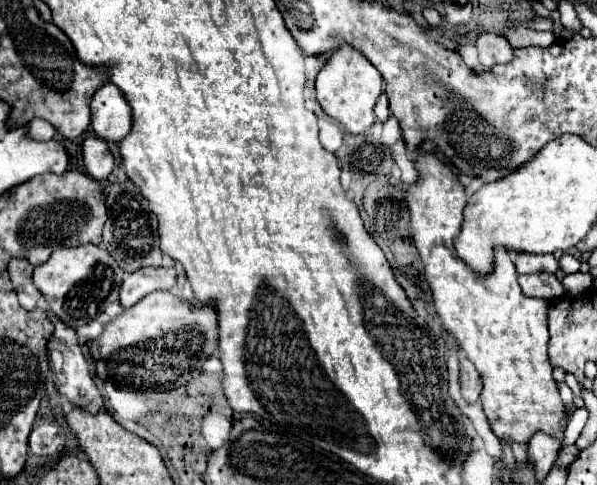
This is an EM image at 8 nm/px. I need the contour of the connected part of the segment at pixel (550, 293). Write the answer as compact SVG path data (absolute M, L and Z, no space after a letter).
M524 274L518 278L522 292L532 298L544 298L544 300L558 300L564 296L562 284L556 280L556 276L548 274Z

